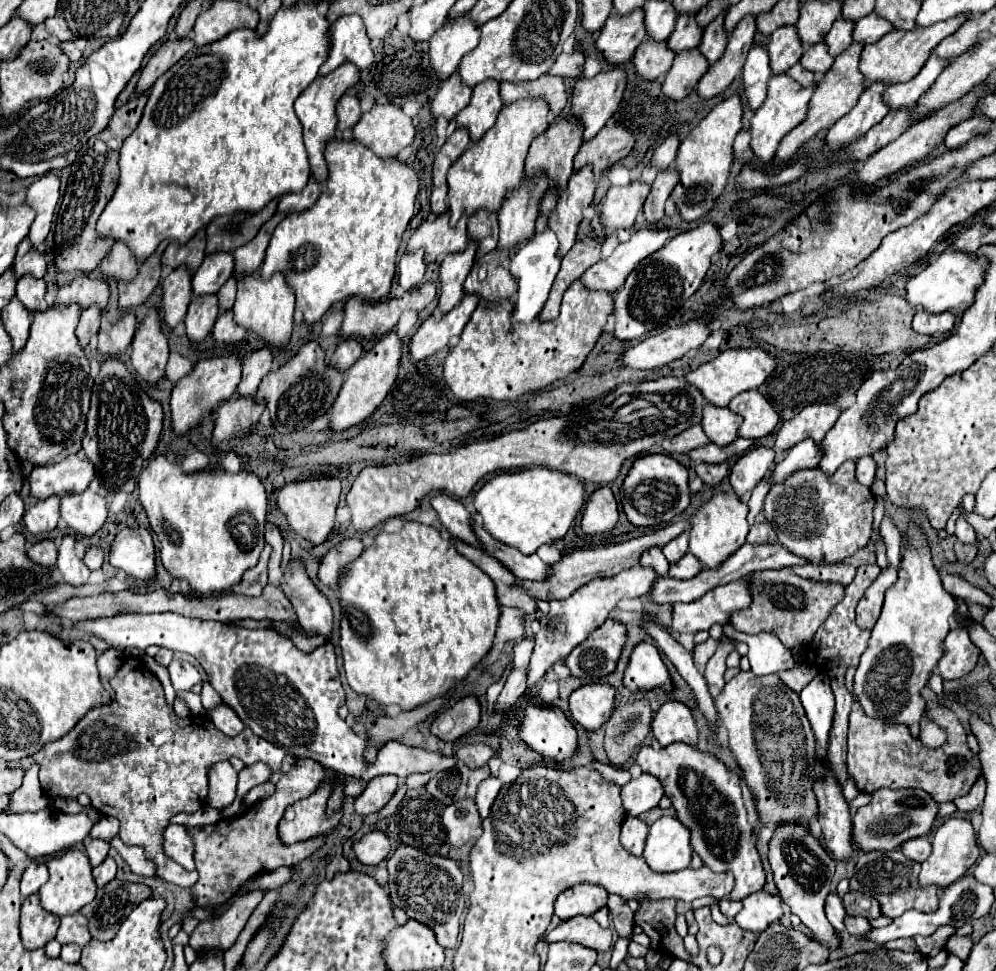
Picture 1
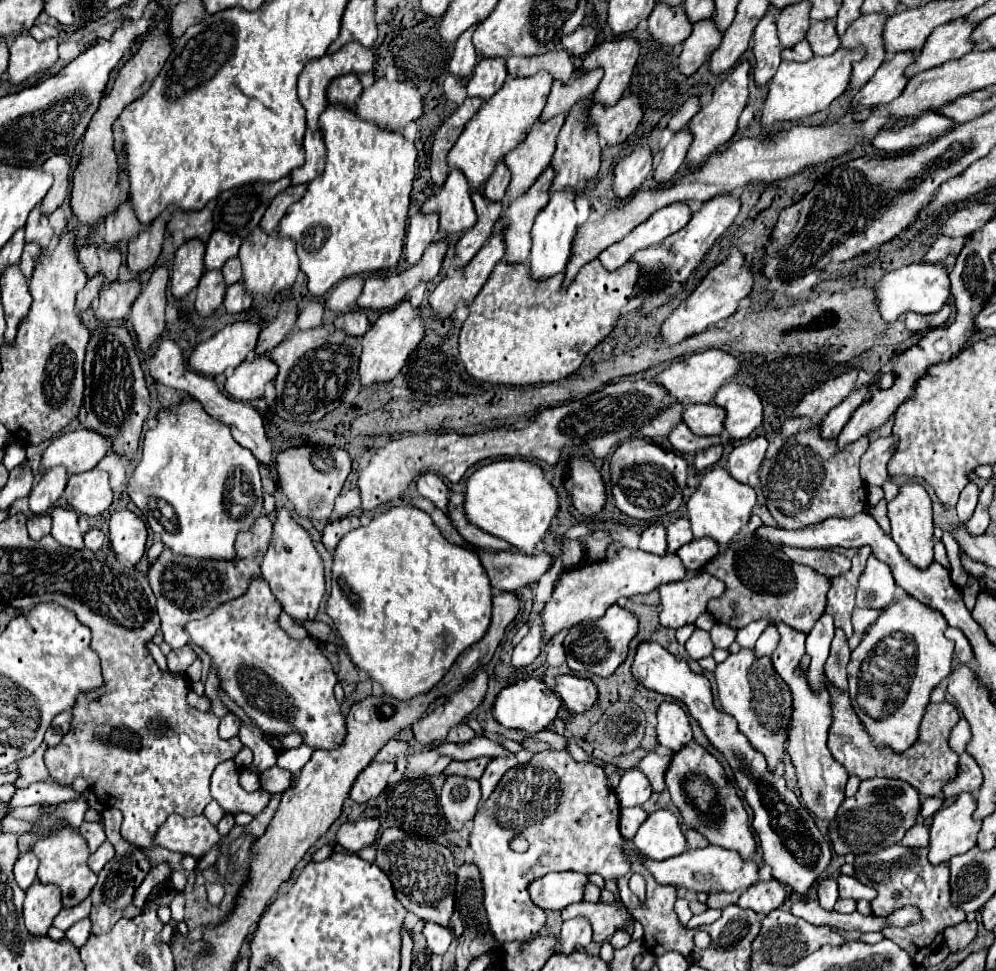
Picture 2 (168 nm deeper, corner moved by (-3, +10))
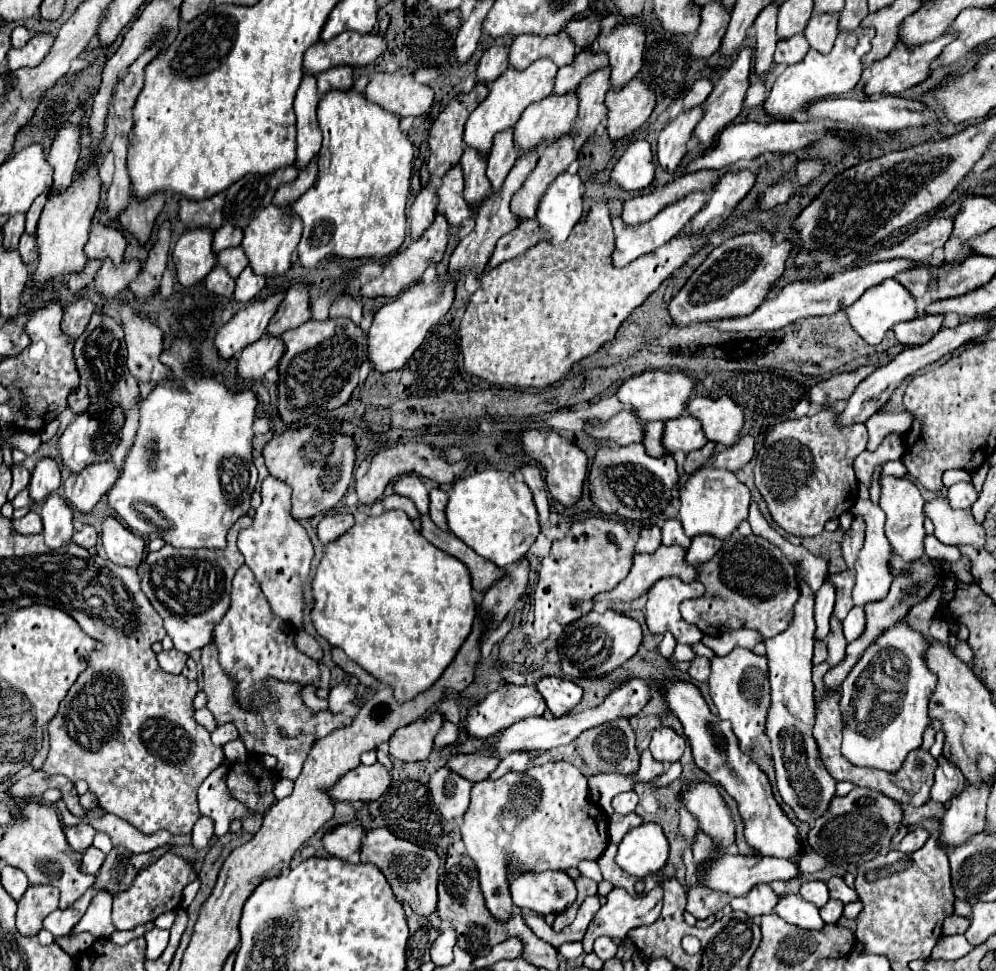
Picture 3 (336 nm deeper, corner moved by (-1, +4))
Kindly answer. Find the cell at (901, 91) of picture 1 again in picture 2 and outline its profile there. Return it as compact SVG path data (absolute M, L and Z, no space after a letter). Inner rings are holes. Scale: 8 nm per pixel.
M961 17L937 27L927 39L917 59L905 69L905 75L915 77L921 71L927 71L931 67L943 65L945 61L959 59L965 53L969 53L975 47L975 43L971 41L971 33L975 31L977 25L979 23L973 23L967 17Z

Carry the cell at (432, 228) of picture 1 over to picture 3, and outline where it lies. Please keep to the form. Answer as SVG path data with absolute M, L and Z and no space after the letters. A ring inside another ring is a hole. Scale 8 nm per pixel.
M459 165L453 167L443 177L443 185L439 187L437 195L439 195L437 211L447 217L449 225L459 225L463 219L471 217L469 205L463 199L463 171Z

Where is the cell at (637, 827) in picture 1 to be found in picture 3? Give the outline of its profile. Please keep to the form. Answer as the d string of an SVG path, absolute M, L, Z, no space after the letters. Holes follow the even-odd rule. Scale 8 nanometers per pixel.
M629 813L629 815L611 815L609 817L609 841L611 843L621 843L621 839L635 827L639 827L643 821L637 813Z

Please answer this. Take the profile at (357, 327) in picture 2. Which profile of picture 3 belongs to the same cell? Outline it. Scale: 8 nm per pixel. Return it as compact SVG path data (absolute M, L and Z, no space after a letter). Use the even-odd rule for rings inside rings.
M343 295L343 297L339 297L339 299L331 305L331 309L329 309L329 317L331 317L331 319L347 317L347 319L351 319L355 325L359 325L359 323L361 323L361 317L363 317L361 301Z

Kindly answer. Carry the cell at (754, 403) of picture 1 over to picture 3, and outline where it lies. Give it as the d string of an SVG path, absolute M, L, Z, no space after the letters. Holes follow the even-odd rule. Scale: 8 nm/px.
M697 395L689 401L687 413L703 423L703 431L709 441L731 447L741 437L743 409L727 395L721 399Z

